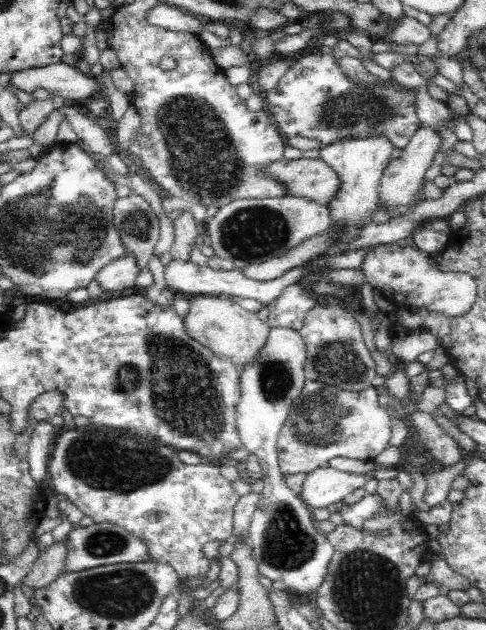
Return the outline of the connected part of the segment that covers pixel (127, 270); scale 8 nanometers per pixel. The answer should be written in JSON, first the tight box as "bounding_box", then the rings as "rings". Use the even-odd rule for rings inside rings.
{"bounding_box":[96,254,142,295],"rings":[[[134,254],[110,260],[98,273],[96,280],[105,295],[123,294],[134,288],[135,279],[142,269]]]}

